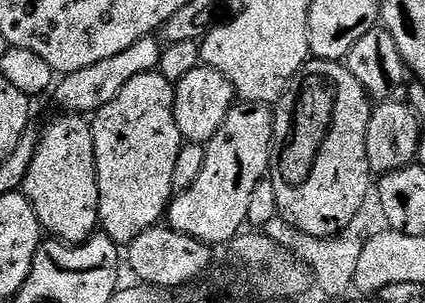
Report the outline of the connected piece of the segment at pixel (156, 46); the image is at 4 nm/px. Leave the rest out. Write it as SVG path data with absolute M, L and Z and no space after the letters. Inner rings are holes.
M150 34L134 41L130 49L122 49L122 53L114 57L106 57L106 61L98 61L98 65L86 65L86 69L78 69L74 73L63 76L54 87L57 105L65 107L68 110L65 112L76 117L95 116L97 111L110 105L110 101L114 101L114 97L118 97L118 93L122 93L122 89L126 89L126 85L130 85L134 77L157 70L160 65L161 50L161 40L155 34Z

